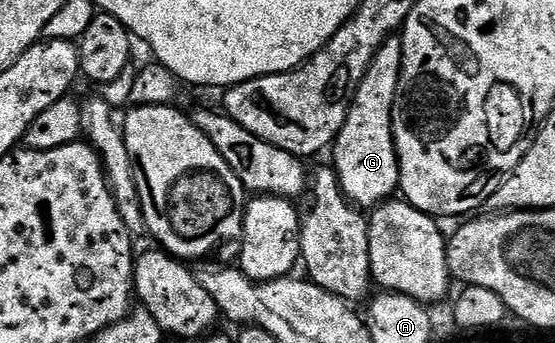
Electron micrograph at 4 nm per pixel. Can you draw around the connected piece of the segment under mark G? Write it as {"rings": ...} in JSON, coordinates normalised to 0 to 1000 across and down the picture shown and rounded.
{"rings":[[[701,111],[677,152],[649,257],[631,300],[627,350],[600,420],[598,490],[607,499],[629,589],[647,606],[672,606],[719,563],[721,478],[710,429],[710,294],[724,245],[724,114]]]}

